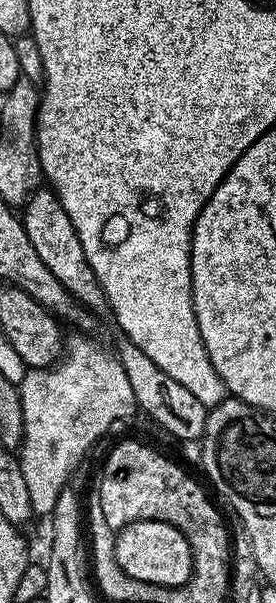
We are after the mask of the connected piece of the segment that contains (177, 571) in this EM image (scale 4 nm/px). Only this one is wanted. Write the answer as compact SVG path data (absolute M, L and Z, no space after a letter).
M135 521L116 534L116 559L126 575L162 587L186 585L192 574L191 549L180 530L161 521Z

